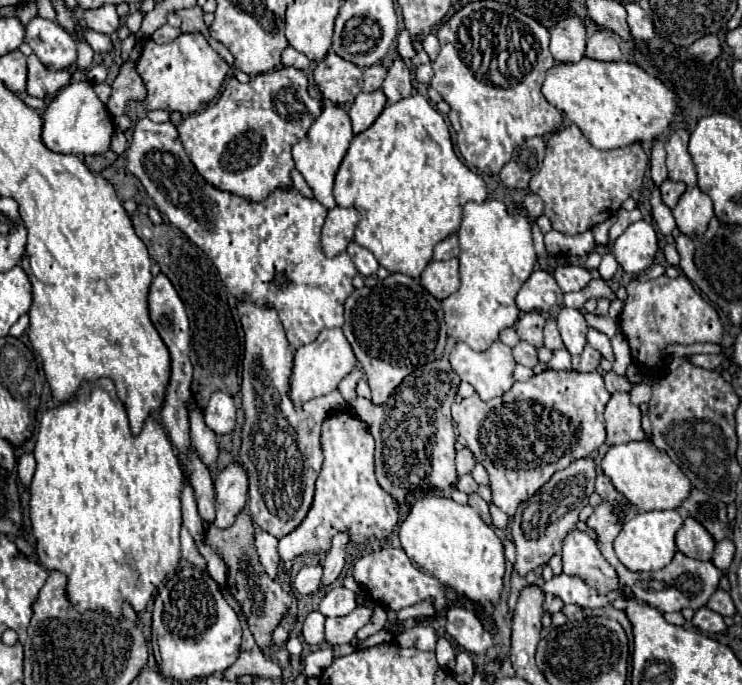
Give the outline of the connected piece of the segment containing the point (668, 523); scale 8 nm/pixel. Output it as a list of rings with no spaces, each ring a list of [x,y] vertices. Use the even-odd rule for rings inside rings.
[[[660,510],[660,512],[636,512],[634,516],[630,516],[620,534],[614,540],[614,552],[618,556],[618,560],[634,572],[652,572],[652,570],[660,570],[664,568],[676,554],[676,544],[674,544],[674,536],[676,532],[682,528],[684,520],[680,516],[678,510]]]

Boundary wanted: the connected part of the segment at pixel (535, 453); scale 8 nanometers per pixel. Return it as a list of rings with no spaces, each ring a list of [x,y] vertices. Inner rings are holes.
[[[548,368],[534,374],[528,382],[514,382],[514,386],[500,398],[484,402],[474,394],[460,404],[452,404],[452,420],[456,422],[458,434],[466,440],[476,460],[490,476],[492,504],[508,516],[514,516],[516,506],[540,490],[556,470],[568,468],[572,462],[590,456],[604,444],[606,430],[602,414],[608,400],[610,392],[604,388],[604,380],[598,372],[556,372]]]

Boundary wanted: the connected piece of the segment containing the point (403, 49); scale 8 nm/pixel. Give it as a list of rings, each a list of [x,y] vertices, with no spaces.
[[[406,28],[400,30],[400,34],[396,38],[396,50],[404,60],[410,60],[414,56],[414,50],[412,50],[412,44],[410,44],[410,34],[408,34]]]

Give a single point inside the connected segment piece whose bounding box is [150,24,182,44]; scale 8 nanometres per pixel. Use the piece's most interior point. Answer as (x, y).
(165, 34)

